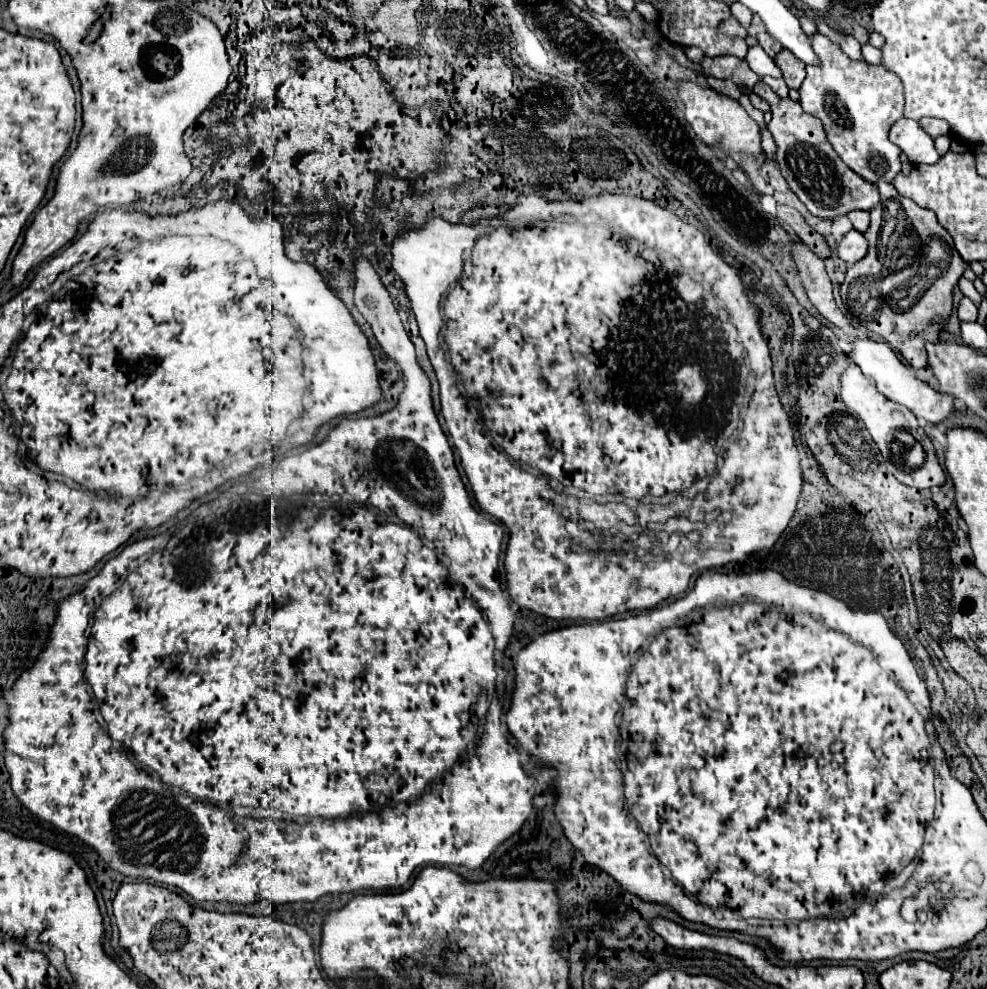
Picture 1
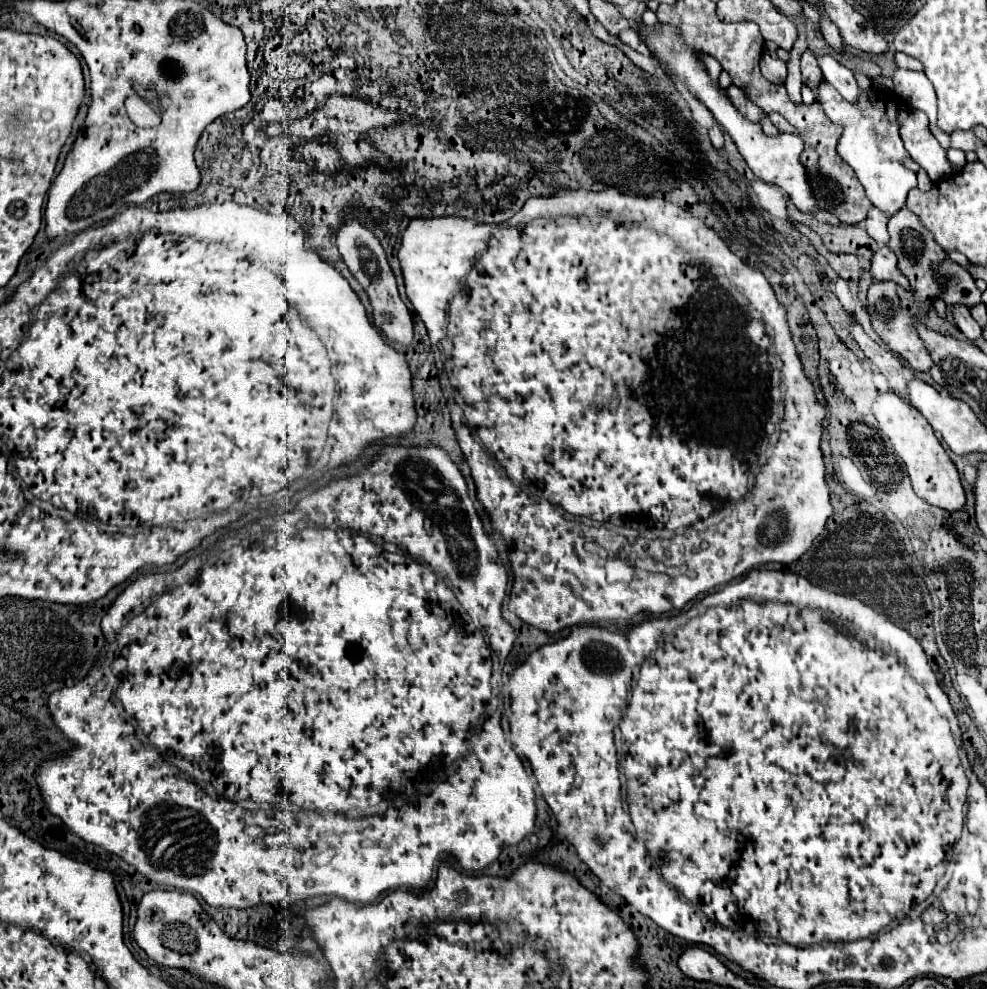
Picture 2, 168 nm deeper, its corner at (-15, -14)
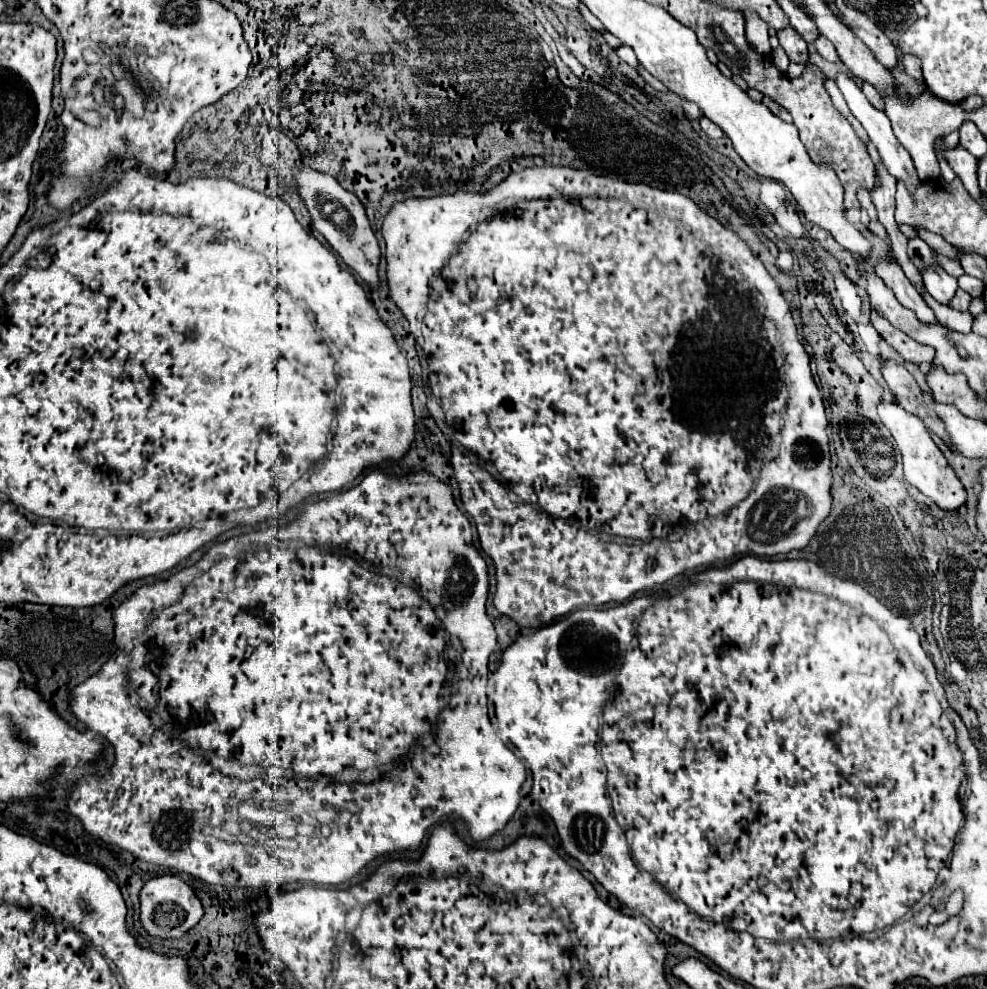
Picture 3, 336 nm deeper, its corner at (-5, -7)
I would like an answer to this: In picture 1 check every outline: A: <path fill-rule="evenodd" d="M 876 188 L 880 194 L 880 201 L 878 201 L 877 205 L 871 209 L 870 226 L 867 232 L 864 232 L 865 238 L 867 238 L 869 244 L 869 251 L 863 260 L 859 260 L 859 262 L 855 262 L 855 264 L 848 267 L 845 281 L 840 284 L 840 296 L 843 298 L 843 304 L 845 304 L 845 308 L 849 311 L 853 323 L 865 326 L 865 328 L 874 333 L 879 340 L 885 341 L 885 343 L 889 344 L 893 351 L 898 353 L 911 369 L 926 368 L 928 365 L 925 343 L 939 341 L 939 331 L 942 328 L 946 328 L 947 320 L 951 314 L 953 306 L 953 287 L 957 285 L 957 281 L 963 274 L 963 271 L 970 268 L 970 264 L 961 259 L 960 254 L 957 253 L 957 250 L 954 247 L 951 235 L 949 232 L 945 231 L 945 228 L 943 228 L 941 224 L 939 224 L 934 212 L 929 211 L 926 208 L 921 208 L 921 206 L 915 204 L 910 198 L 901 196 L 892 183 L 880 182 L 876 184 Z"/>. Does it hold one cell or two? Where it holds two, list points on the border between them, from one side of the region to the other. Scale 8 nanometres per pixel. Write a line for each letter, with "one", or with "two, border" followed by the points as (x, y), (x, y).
A: one

